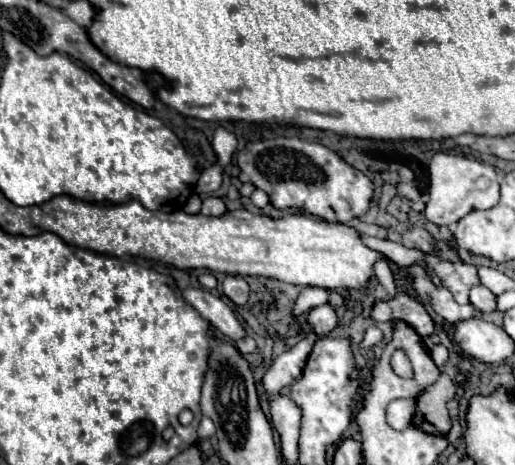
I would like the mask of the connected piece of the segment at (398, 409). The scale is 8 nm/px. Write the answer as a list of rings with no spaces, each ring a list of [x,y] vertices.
[[[395,399],[387,405],[387,423],[391,423],[393,429],[403,431],[411,425],[411,409],[415,409],[413,399]]]

